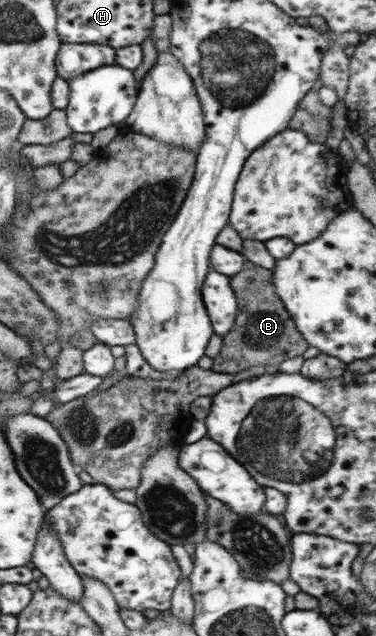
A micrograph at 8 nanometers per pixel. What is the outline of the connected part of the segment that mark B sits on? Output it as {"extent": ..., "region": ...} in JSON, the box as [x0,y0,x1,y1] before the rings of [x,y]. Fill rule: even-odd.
{"extent":[212,260,309,375],"region":[[[248,260],[242,270],[231,277],[230,286],[237,296],[237,317],[230,332],[223,336],[220,352],[212,358],[212,371],[233,375],[256,364],[280,364],[302,355],[309,347],[276,294],[272,278],[271,270]]]}

